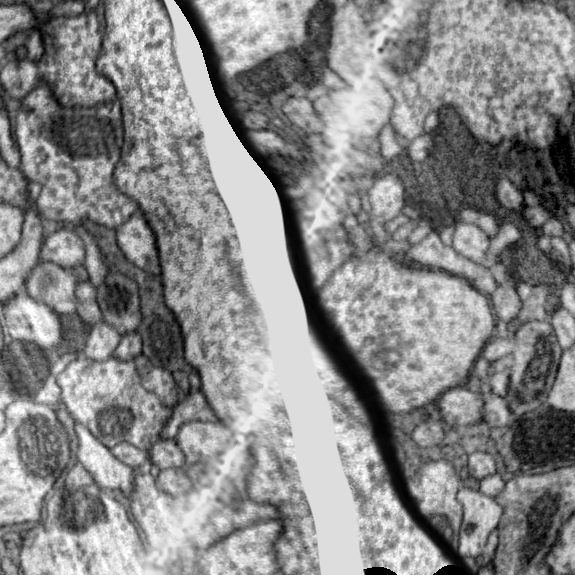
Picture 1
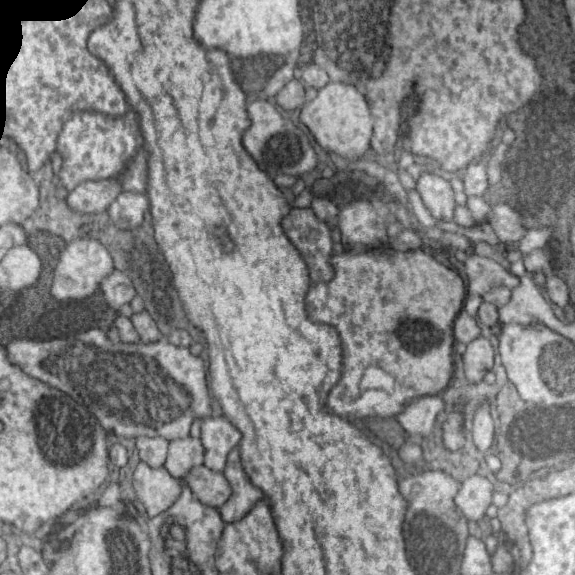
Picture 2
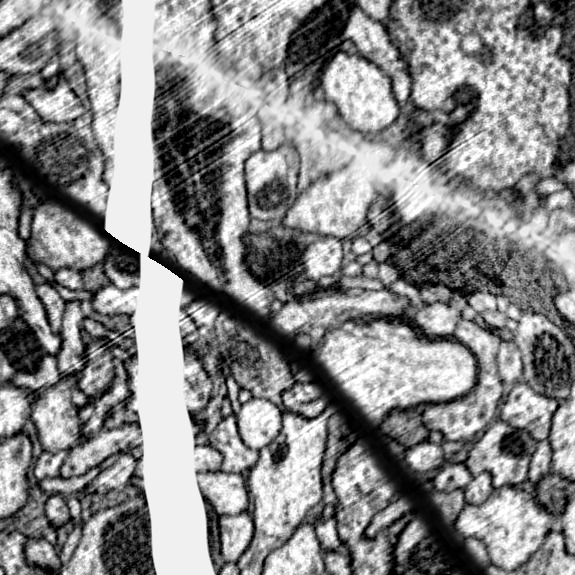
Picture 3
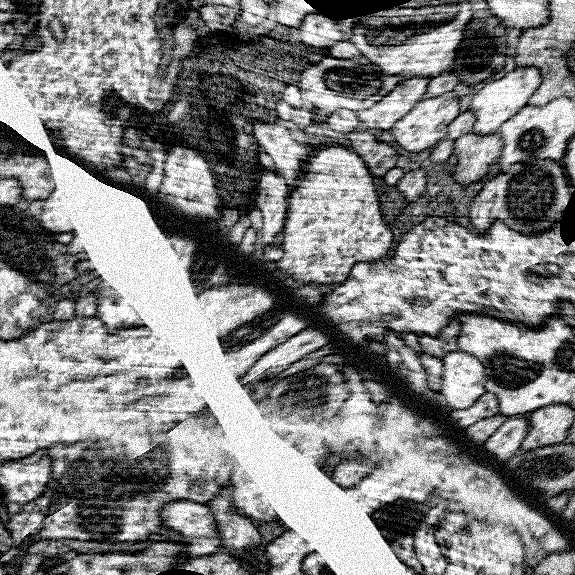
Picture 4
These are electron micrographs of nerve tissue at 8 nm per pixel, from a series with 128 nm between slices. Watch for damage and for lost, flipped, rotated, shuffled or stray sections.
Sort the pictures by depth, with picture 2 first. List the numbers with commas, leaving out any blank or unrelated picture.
2, 1, 4, 3

